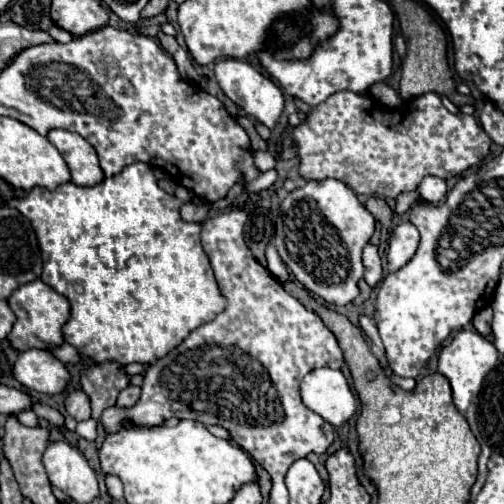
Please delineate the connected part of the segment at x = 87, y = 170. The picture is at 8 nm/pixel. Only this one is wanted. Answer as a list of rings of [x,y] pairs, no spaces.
[[[51,130],[47,138],[65,158],[71,170],[73,184],[95,186],[103,180],[103,170],[99,166],[97,154],[83,136],[69,132],[69,130]]]

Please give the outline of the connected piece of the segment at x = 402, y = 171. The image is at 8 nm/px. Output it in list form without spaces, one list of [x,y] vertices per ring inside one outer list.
[[[349,90],[335,92],[323,104],[315,106],[307,118],[291,132],[293,146],[299,154],[299,174],[305,180],[335,178],[345,182],[355,194],[397,198],[401,192],[417,190],[425,176],[439,176],[443,180],[455,178],[477,166],[491,146],[491,138],[477,124],[473,116],[451,114],[437,94],[423,94],[403,102],[399,108],[379,108],[379,100],[371,94],[355,94]]]

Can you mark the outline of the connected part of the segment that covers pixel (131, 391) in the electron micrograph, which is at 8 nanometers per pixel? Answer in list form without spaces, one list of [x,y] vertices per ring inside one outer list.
[[[127,386],[117,398],[117,406],[119,408],[131,408],[139,400],[139,396],[141,396],[141,388],[139,386]]]

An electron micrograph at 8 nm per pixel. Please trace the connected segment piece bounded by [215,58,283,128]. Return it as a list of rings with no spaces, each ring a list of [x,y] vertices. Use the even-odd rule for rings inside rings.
[[[235,58],[219,60],[215,64],[215,78],[217,78],[221,90],[225,92],[225,96],[229,100],[233,100],[237,106],[241,106],[249,116],[253,116],[267,128],[273,128],[277,124],[277,120],[283,112],[283,92],[269,78],[265,78],[261,72],[257,72],[247,60],[235,60]]]

